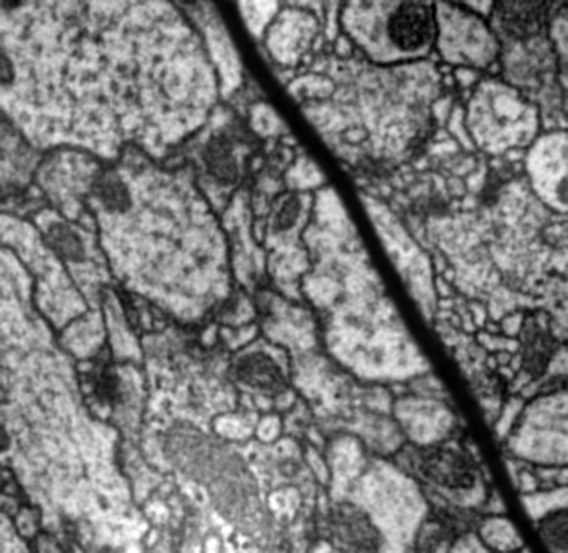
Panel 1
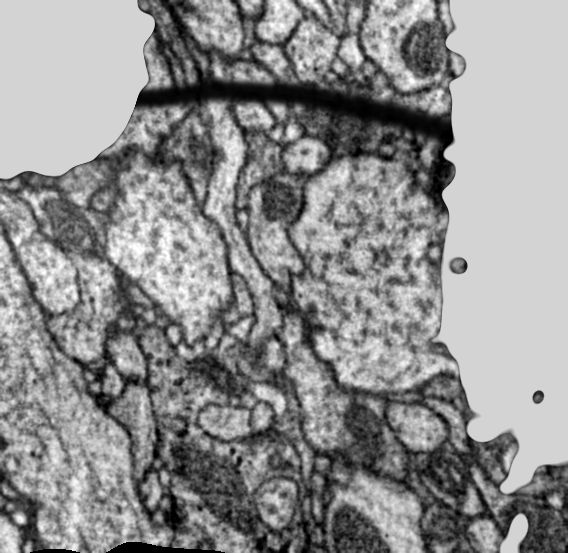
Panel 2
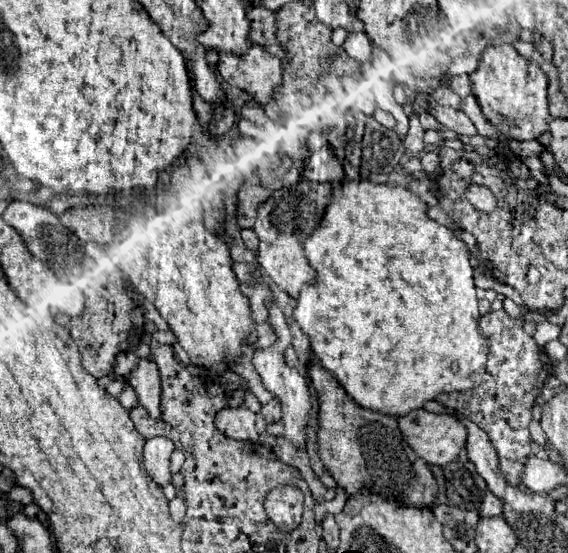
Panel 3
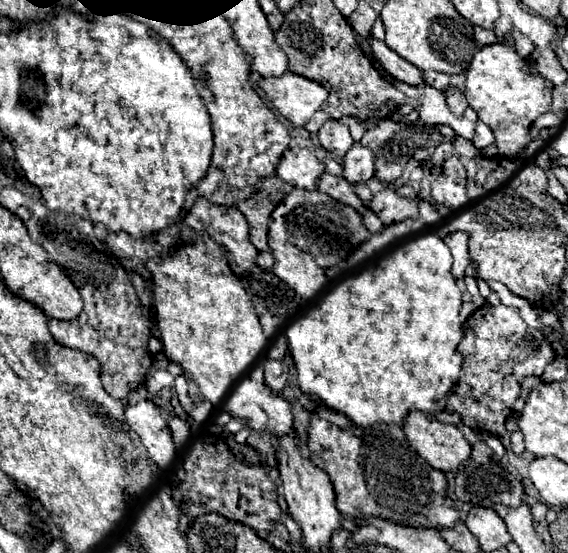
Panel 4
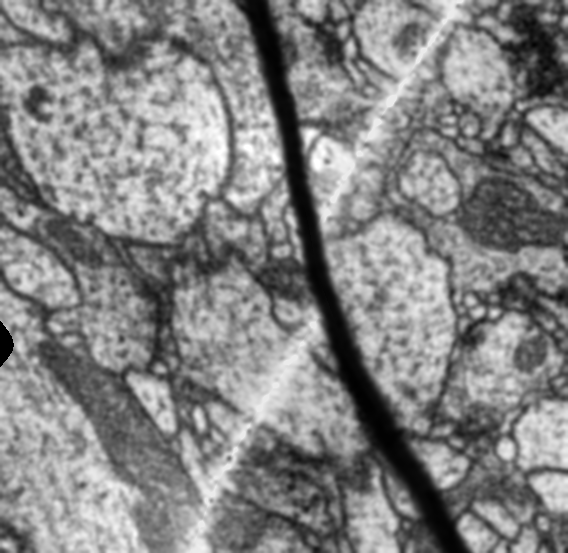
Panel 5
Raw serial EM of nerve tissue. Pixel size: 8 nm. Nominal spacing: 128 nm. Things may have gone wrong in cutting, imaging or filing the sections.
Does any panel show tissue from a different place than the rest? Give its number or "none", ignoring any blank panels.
none

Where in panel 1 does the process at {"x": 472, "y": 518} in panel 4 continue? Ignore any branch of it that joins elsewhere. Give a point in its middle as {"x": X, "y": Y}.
{"x": 504, "y": 535}

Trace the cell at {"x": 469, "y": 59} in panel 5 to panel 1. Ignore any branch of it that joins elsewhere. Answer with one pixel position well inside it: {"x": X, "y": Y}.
{"x": 500, "y": 118}

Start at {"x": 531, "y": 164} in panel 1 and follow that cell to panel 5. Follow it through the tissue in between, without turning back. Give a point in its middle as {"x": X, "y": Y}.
{"x": 558, "y": 126}

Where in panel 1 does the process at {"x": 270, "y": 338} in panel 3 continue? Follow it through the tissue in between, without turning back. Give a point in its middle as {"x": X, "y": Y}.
{"x": 234, "y": 340}

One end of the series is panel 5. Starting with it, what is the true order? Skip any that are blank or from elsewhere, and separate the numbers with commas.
5, 4, 3, 2, 1

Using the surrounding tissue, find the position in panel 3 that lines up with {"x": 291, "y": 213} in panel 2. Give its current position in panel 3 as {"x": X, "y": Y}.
{"x": 296, "y": 227}

